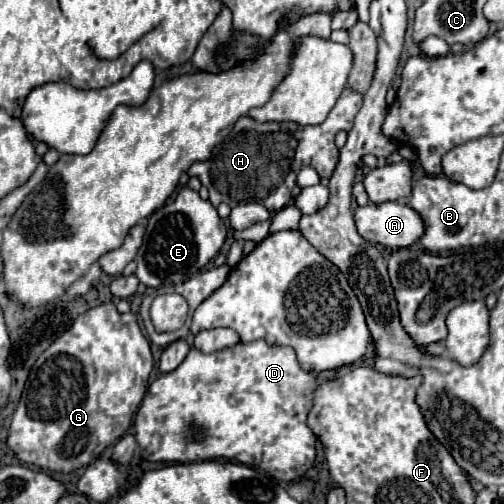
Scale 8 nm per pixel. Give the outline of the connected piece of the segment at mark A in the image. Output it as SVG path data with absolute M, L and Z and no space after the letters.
M400 202L358 206L354 216L360 236L386 248L408 248L416 244L426 230L422 216Z

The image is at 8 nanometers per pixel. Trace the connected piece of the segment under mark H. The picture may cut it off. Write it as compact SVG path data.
M238 132L226 138L206 162L196 162L188 174L200 178L200 182L210 190L210 202L214 206L226 202L234 208L246 202L264 202L288 176L296 146L296 138L286 132Z

